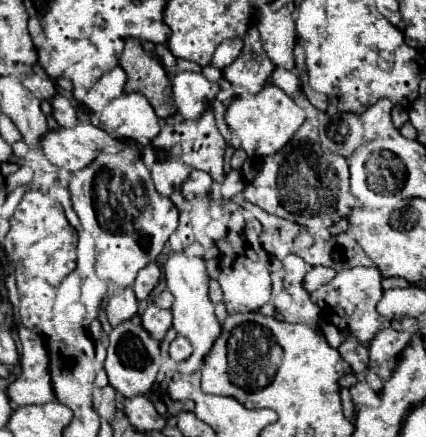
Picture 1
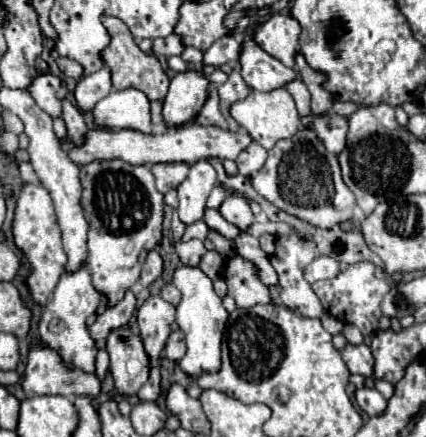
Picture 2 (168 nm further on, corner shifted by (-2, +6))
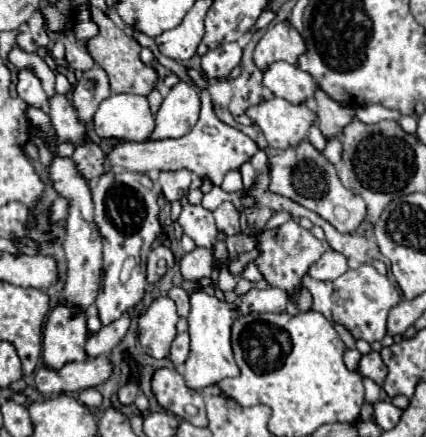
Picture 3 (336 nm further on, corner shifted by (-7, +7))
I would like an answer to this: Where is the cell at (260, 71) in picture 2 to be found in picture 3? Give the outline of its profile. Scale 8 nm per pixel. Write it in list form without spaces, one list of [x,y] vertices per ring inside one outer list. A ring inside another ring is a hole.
[[[272,63],[264,71],[264,87],[268,87],[276,97],[292,101],[292,105],[302,105],[308,97],[314,95],[316,83],[310,73],[302,71],[290,63]]]

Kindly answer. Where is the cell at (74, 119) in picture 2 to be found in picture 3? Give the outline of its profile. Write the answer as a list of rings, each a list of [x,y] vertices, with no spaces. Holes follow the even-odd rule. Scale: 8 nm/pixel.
[[[88,139],[88,143],[84,147],[76,147],[72,161],[76,161],[80,175],[90,183],[90,181],[96,181],[100,175],[106,173],[104,157],[106,155],[102,153],[102,149]]]

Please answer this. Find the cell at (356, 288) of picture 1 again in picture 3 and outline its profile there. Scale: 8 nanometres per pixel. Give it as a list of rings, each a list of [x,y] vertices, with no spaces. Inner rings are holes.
[[[360,265],[358,269],[348,269],[344,275],[340,275],[334,281],[316,281],[304,275],[300,287],[312,293],[314,299],[312,311],[318,311],[328,321],[346,327],[354,339],[364,339],[368,343],[384,339],[388,311],[400,303],[398,289],[390,283],[386,275],[380,275],[372,265]]]

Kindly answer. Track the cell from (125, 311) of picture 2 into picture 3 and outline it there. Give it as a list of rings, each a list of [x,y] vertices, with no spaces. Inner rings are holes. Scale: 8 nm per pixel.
[[[122,315],[118,321],[102,327],[94,337],[90,337],[86,341],[88,359],[100,357],[102,353],[110,353],[122,341],[122,337],[126,335],[128,327],[130,327],[130,317],[128,315]]]

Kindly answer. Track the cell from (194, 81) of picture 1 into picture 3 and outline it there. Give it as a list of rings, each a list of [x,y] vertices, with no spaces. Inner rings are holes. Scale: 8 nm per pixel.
[[[180,81],[170,89],[156,113],[156,129],[152,131],[152,141],[182,137],[196,125],[200,111],[198,89],[190,83]]]

